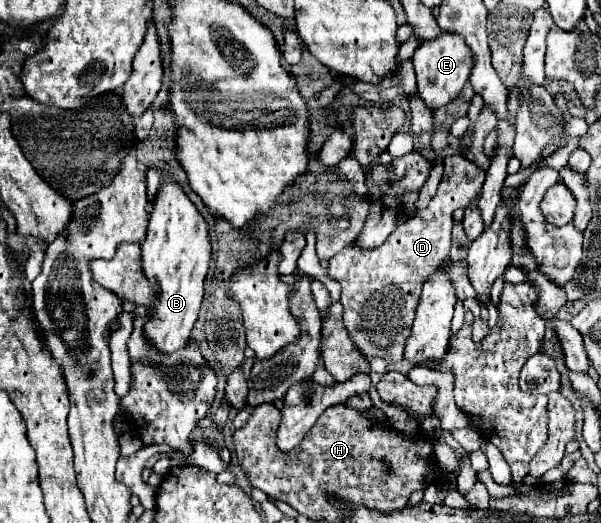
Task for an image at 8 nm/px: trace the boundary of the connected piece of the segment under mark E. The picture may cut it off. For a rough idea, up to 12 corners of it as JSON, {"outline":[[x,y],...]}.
{"outline":[[441,34],[413,54],[417,90],[437,110],[471,72],[463,38]]}

